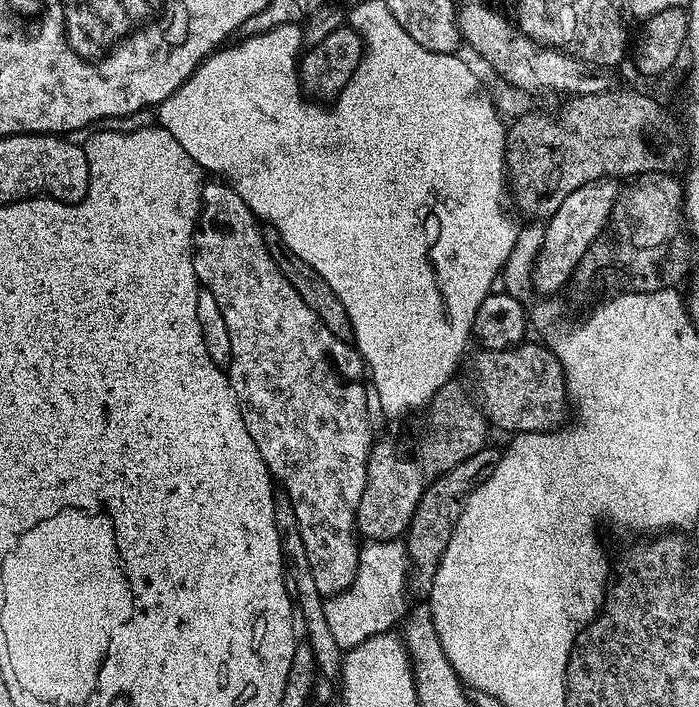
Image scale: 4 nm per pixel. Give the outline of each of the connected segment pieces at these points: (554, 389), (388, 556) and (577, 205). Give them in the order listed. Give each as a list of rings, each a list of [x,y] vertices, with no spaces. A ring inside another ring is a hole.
[[[525,342],[515,348],[493,352],[477,351],[472,364],[476,375],[475,391],[493,429],[501,428],[507,434],[554,431],[569,419],[568,383],[564,381],[560,360],[543,343],[535,343]]]
[[[399,539],[369,540],[361,547],[354,582],[347,590],[327,597],[324,602],[330,634],[334,634],[334,642],[338,642],[340,649],[354,648],[368,638],[391,632],[403,621],[410,607],[409,567],[408,549]]]
[[[612,178],[586,182],[578,186],[578,190],[574,190],[574,194],[570,194],[570,198],[566,198],[566,202],[562,202],[562,206],[558,206],[558,210],[548,217],[544,224],[545,238],[533,266],[532,287],[536,292],[556,294],[567,280],[573,279],[582,254],[590,250],[590,242],[598,238],[610,218],[610,210],[614,210],[618,191],[616,183]]]

